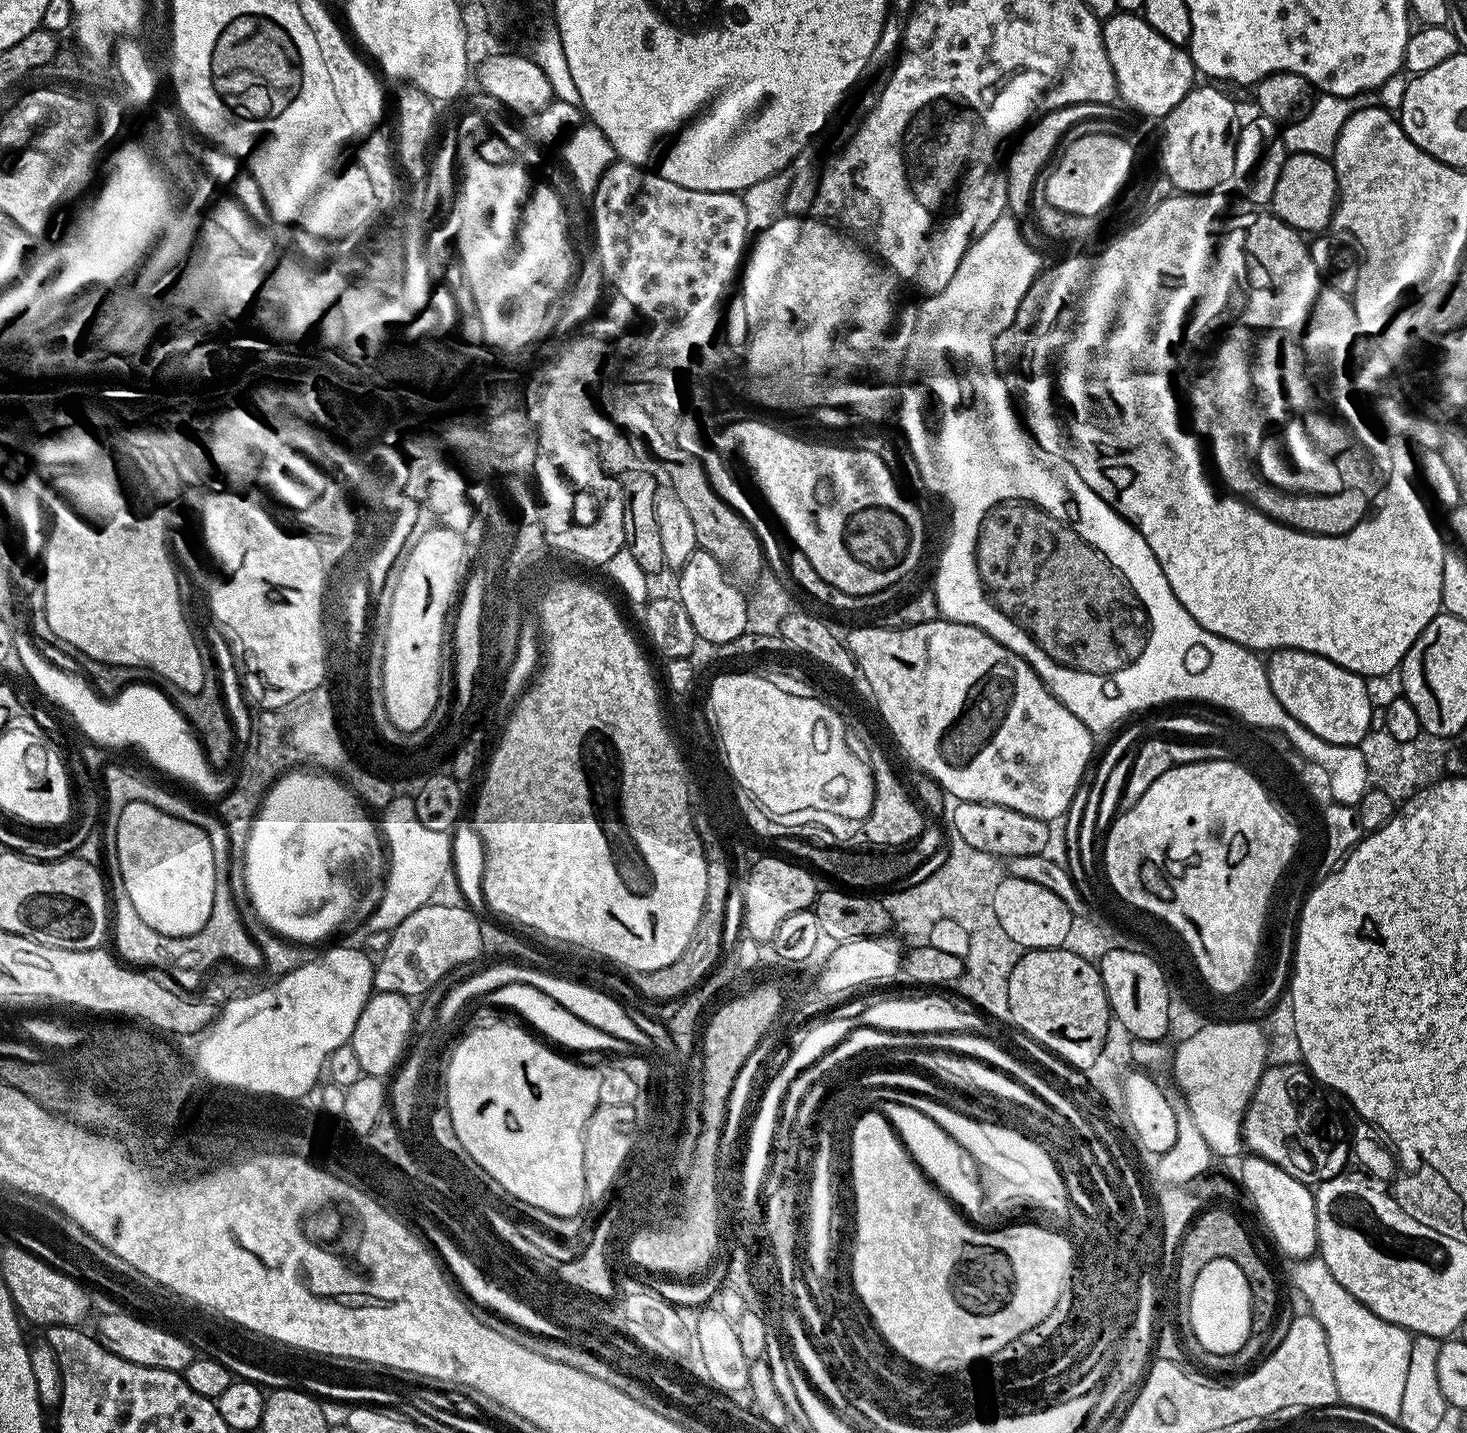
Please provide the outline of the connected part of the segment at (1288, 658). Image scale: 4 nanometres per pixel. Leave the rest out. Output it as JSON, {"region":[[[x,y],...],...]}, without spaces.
{"region":[[[1278,648],[1267,657],[1268,681],[1274,698],[1306,730],[1326,742],[1342,746],[1359,746],[1373,727],[1372,700],[1368,697],[1365,677],[1346,670],[1325,656],[1303,652],[1301,648]]]}

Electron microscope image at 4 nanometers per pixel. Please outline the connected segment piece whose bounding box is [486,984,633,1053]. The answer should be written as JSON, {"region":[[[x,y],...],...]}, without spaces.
{"region":[[[525,984],[502,986],[498,990],[494,990],[490,993],[490,995],[486,997],[486,1000],[487,1003],[492,1003],[496,1008],[509,1008],[510,1011],[517,1012],[520,1016],[525,1016],[525,1018],[533,1024],[531,1027],[535,1029],[541,1037],[549,1036],[549,1038],[544,1038],[551,1041],[553,1045],[561,1044],[561,1046],[556,1045],[561,1049],[577,1048],[580,1052],[631,1053],[633,1051],[633,1046],[630,1042],[622,1042],[622,1038],[614,1038],[614,1034],[606,1034],[602,1030],[598,1030],[594,1026],[582,1022],[582,1018],[570,1014],[570,1010],[566,1010],[558,1002],[554,1002],[550,997],[546,994],[542,994],[536,988],[531,988]]]}

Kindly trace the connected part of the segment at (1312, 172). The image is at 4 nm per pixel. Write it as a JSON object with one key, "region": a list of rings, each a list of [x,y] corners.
{"region":[[[1291,153],[1288,161],[1280,164],[1278,182],[1274,186],[1271,211],[1282,222],[1301,234],[1320,232],[1327,224],[1333,223],[1338,203],[1336,187],[1336,170],[1332,167],[1331,159],[1314,154]]]}

